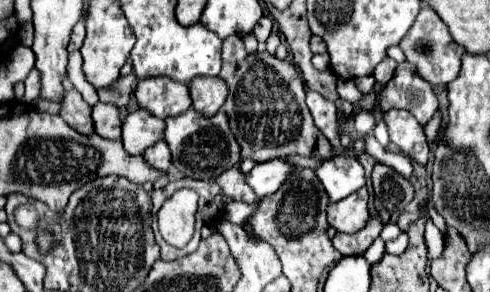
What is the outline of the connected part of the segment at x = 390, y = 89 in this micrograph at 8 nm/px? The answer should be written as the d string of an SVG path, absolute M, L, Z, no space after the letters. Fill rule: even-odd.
M401 62L397 66L393 78L379 94L379 108L383 112L389 108L405 108L417 118L421 126L433 118L437 106L439 104L431 84L421 80L409 62Z

